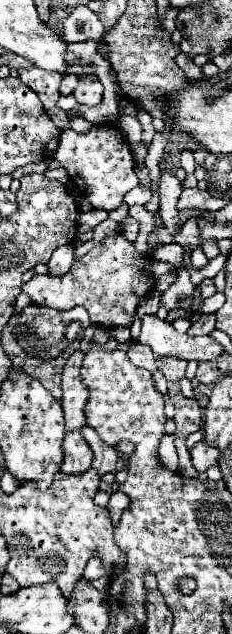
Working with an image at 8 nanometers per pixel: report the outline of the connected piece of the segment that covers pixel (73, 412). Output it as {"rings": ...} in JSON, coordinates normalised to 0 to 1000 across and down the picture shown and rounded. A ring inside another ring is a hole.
{"rings":[[[332,554],[306,566],[289,566],[263,591],[263,614],[272,614],[263,642],[280,651],[280,680],[323,680],[366,670],[358,642],[384,629],[384,620],[366,617],[366,607],[349,604],[341,595],[349,573],[358,573],[358,557]]]}

